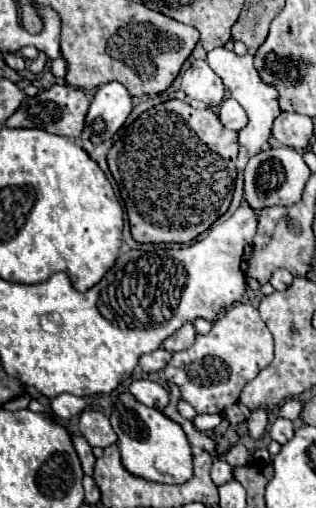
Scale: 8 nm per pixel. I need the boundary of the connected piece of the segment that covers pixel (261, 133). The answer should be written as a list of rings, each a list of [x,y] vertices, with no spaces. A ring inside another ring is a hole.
[[[220,46],[220,48],[210,50],[206,60],[208,60],[210,68],[222,78],[230,96],[234,96],[248,114],[248,124],[238,132],[238,142],[240,142],[240,146],[244,146],[248,158],[252,158],[268,146],[272,124],[274,124],[276,116],[282,112],[280,102],[278,102],[278,90],[274,86],[262,82],[260,72],[254,68],[254,54],[240,56],[234,50],[228,50],[228,48]]]

